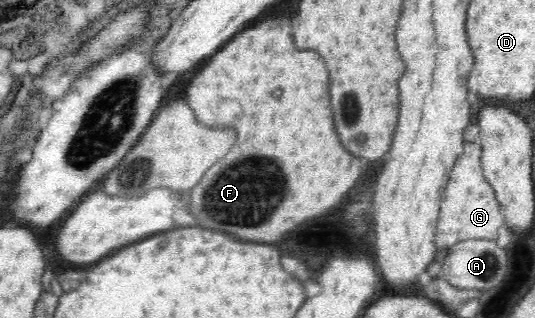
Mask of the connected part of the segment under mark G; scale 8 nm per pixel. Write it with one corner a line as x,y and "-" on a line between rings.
464,141
463,154
455,161
440,202
439,218
433,240
437,248
449,249
466,239
496,240
498,237
498,229
503,225
504,216
501,213
500,203
496,199
496,192
483,174
480,156
481,144
478,141

